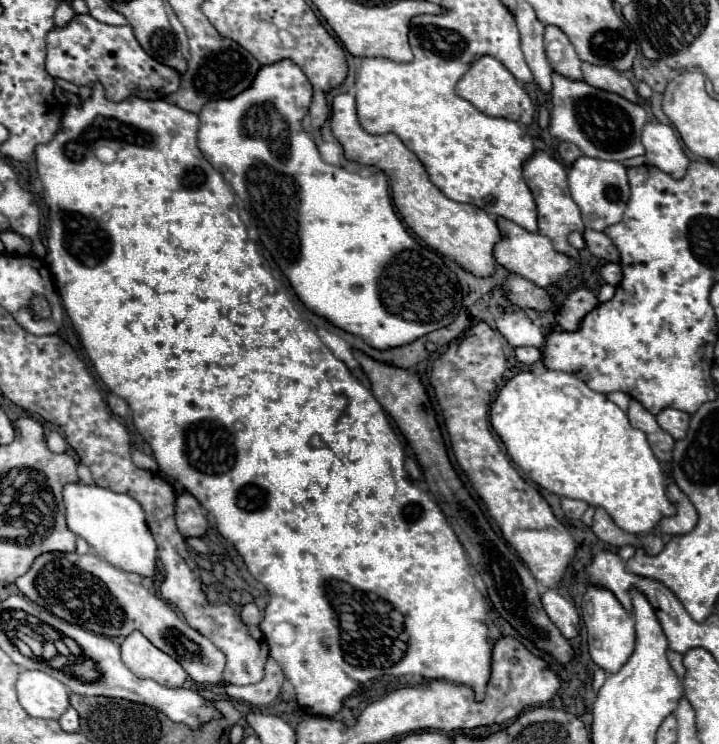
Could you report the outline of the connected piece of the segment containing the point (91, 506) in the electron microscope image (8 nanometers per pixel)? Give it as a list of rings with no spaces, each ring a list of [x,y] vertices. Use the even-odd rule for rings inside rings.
[[[69,483],[63,489],[63,499],[69,529],[83,537],[99,553],[99,557],[127,573],[137,573],[141,577],[155,575],[157,545],[145,523],[145,513],[133,497],[113,493],[111,489],[103,489],[97,485]]]

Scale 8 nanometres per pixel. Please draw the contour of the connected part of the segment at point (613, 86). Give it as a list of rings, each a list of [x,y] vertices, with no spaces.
[[[583,63],[583,79],[591,87],[597,87],[597,89],[609,91],[609,93],[617,93],[631,103],[641,103],[641,97],[637,95],[631,81],[625,75],[619,75],[619,71],[613,67],[595,67],[589,63]]]

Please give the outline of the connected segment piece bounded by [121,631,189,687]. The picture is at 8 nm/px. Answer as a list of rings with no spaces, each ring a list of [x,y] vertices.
[[[137,631],[121,641],[121,659],[137,677],[153,679],[163,687],[183,687],[189,677],[173,657],[159,651]]]

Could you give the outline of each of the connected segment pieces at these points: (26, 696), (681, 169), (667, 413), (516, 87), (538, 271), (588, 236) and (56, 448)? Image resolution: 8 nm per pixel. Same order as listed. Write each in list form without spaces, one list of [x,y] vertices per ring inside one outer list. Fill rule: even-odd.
[[[23,671],[17,695],[23,709],[39,719],[59,719],[69,707],[69,689],[45,671]]]
[[[647,123],[641,135],[645,145],[647,163],[671,175],[673,179],[681,179],[687,173],[689,159],[681,149],[679,137],[673,127],[661,123]]]
[[[667,407],[657,415],[657,423],[661,425],[661,429],[667,431],[673,439],[683,439],[687,435],[689,419],[691,419],[689,413],[673,409],[673,407]]]
[[[481,57],[469,67],[469,71],[457,83],[457,95],[463,97],[465,101],[473,103],[481,113],[485,113],[489,117],[511,119],[519,125],[529,125],[535,117],[535,107],[533,107],[529,95],[525,93],[523,85],[505,69],[503,63],[499,63],[493,57]]]
[[[499,217],[497,219],[497,227],[501,231],[501,239],[499,243],[493,247],[493,257],[499,265],[503,265],[507,271],[517,273],[541,287],[553,285],[557,283],[571,267],[571,259],[565,257],[563,253],[557,253],[551,245],[551,239],[541,235],[541,233],[529,233],[527,229],[523,229],[521,225]]]
[[[585,229],[585,231],[583,231],[583,237],[585,237],[587,249],[591,251],[593,257],[605,259],[605,261],[609,261],[609,263],[619,263],[617,247],[613,245],[613,241],[611,241],[605,233],[597,233],[597,231]]]
[[[51,431],[51,433],[47,435],[47,445],[49,445],[49,449],[51,449],[53,453],[65,453],[65,449],[67,449],[65,439],[63,439],[57,431]]]

